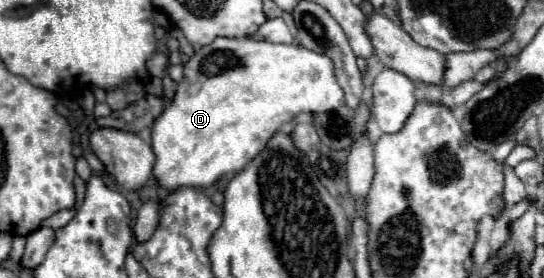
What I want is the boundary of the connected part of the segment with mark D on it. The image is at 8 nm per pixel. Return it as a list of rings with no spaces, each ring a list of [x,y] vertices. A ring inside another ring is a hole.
[[[243,36],[243,38],[215,38],[209,46],[203,46],[199,52],[195,52],[189,62],[185,64],[185,78],[183,82],[177,86],[175,98],[173,102],[163,110],[163,114],[155,120],[153,124],[153,152],[157,154],[157,162],[155,162],[155,178],[161,186],[165,188],[179,188],[179,186],[193,186],[193,188],[205,188],[211,186],[215,180],[219,180],[225,172],[241,172],[271,140],[271,136],[287,122],[291,122],[299,112],[333,112],[343,104],[343,90],[335,78],[335,68],[333,68],[333,60],[325,54],[313,52],[305,46],[299,44],[273,44],[267,40],[255,40],[251,36]]]

